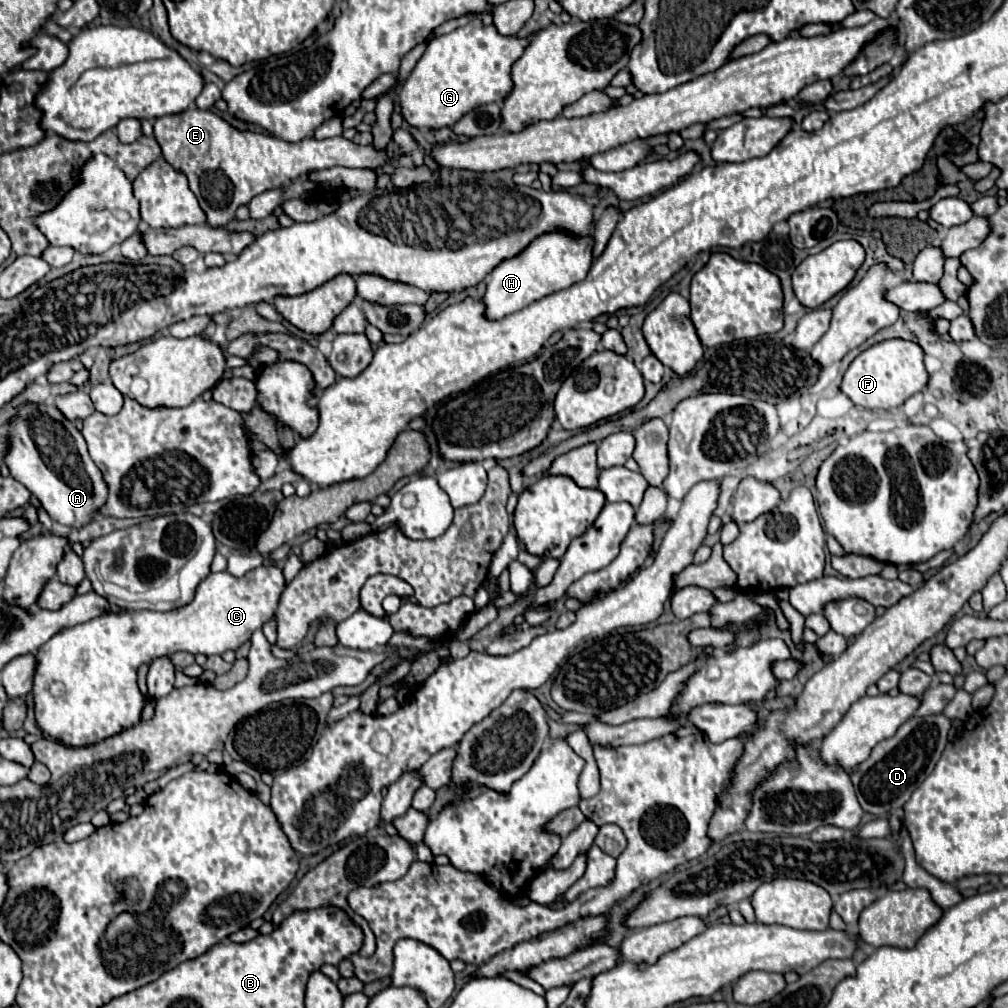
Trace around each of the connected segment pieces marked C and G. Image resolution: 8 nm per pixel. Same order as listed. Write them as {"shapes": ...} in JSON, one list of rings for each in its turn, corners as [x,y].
{"shapes":[[[[261,564],[241,578],[235,578],[229,572],[209,574],[197,586],[195,598],[189,604],[171,612],[107,612],[105,616],[93,618],[85,624],[59,632],[37,650],[39,664],[33,680],[33,696],[39,728],[49,736],[63,740],[67,746],[91,746],[121,732],[123,728],[139,724],[141,708],[145,702],[145,696],[137,688],[137,668],[141,664],[157,656],[171,656],[179,650],[211,656],[223,654],[225,650],[241,648],[245,642],[251,640],[255,630],[261,630],[263,624],[275,616],[283,590],[283,570],[275,564]]],[[[481,18],[435,38],[397,92],[403,120],[413,128],[451,128],[465,112],[481,104],[501,104],[513,88],[511,64],[521,56],[527,42],[501,36],[493,26],[483,26]]]]}

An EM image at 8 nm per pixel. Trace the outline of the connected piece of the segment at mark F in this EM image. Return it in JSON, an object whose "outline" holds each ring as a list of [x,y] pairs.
{"outline":[[[885,340],[865,352],[861,352],[843,376],[841,390],[857,404],[869,410],[889,410],[903,404],[915,392],[921,392],[929,382],[929,374],[923,366],[923,350],[915,342]]]}

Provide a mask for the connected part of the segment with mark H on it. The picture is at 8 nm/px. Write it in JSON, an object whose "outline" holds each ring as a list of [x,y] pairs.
{"outline":[[[559,228],[537,236],[525,250],[517,256],[503,260],[487,280],[487,292],[483,302],[487,306],[485,316],[491,320],[505,318],[513,312],[523,310],[531,302],[549,296],[553,292],[565,290],[575,282],[581,282],[593,262],[593,234],[591,236],[573,236],[571,232]]]}

